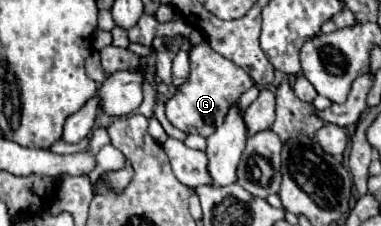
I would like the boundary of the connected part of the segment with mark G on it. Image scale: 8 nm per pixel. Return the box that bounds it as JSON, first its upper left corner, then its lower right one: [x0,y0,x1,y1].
[166,42,254,138]

